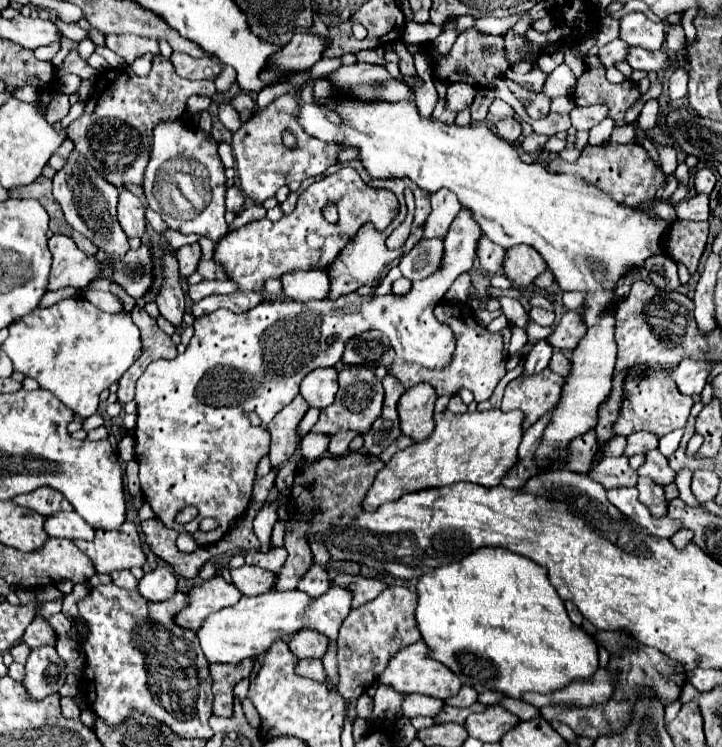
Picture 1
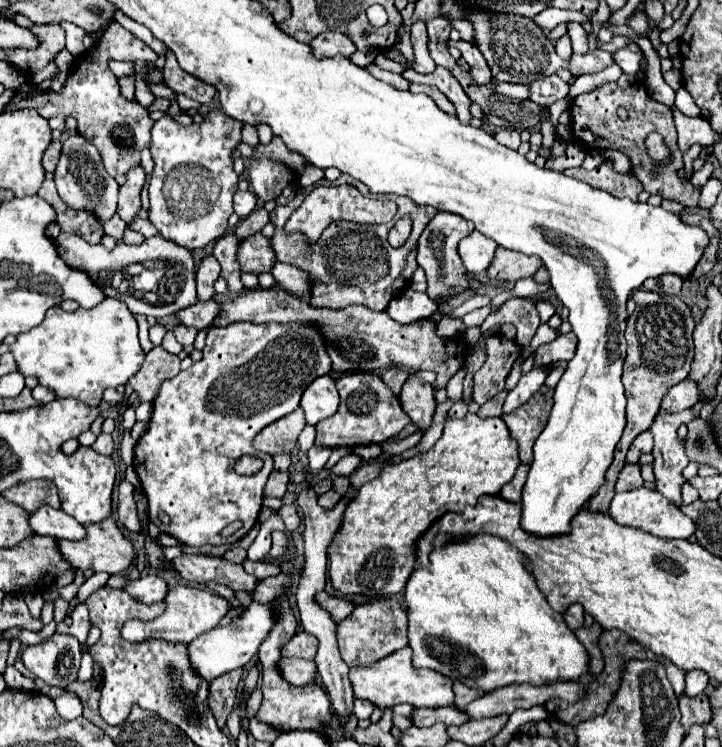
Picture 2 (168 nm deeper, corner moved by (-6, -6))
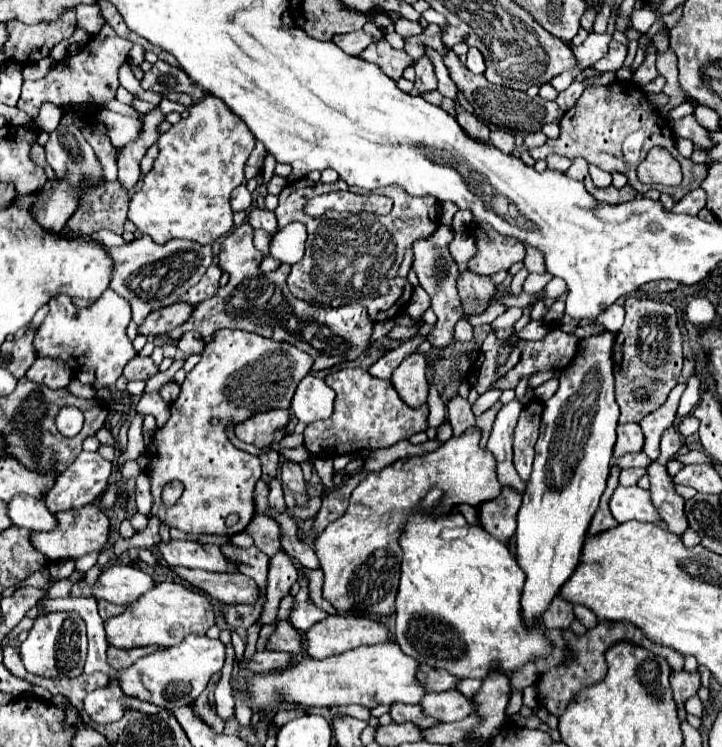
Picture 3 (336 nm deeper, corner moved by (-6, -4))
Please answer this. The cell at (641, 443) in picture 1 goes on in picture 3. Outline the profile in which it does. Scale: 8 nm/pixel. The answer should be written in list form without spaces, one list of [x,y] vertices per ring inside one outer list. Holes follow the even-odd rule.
[[[638,424],[618,426],[618,442],[614,446],[614,458],[622,458],[630,452],[640,452],[644,446],[644,434]]]

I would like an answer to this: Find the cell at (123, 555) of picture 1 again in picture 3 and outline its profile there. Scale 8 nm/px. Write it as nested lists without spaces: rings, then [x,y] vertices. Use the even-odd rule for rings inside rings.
[[[84,506],[82,510],[66,510],[58,512],[58,528],[52,532],[34,532],[32,544],[38,552],[42,552],[48,560],[76,560],[90,552],[102,552],[110,542],[110,520],[98,506]]]

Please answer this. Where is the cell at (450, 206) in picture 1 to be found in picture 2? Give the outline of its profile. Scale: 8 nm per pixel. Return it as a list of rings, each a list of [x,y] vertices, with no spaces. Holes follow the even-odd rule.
[[[438,212],[428,226],[424,228],[420,240],[418,240],[418,266],[426,272],[426,294],[438,302],[444,304],[446,300],[452,300],[456,296],[460,296],[462,292],[466,292],[470,288],[468,282],[468,272],[458,256],[458,242],[468,236],[474,230],[474,224],[470,224],[468,220],[462,220],[462,216],[454,216],[452,212]]]

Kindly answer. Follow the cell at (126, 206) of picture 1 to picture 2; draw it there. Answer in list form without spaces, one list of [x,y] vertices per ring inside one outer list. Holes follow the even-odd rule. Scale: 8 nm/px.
[[[134,166],[126,174],[126,182],[120,186],[118,192],[118,214],[124,222],[130,222],[134,216],[138,216],[140,206],[140,190],[144,186],[146,172],[142,166]]]

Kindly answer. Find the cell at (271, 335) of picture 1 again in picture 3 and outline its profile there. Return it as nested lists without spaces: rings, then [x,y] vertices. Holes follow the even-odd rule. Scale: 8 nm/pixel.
[[[218,330],[214,332],[212,342],[204,346],[202,360],[186,374],[186,380],[180,384],[180,396],[170,404],[168,422],[156,430],[154,446],[156,452],[148,456],[148,478],[152,488],[152,516],[156,516],[162,524],[170,528],[178,528],[186,534],[216,534],[216,536],[234,536],[246,530],[254,516],[254,486],[260,480],[260,458],[250,452],[238,450],[228,438],[228,424],[232,428],[236,422],[244,422],[258,412],[274,410],[274,408],[290,408],[290,398],[294,398],[294,390],[298,382],[312,372],[314,358],[310,354],[290,346],[288,342],[274,342],[270,338],[262,338],[258,334],[250,334],[244,330]],[[178,480],[184,484],[184,494],[172,508],[164,508],[160,494],[162,488]],[[228,514],[238,514],[240,522],[234,528],[226,528],[224,520]]]

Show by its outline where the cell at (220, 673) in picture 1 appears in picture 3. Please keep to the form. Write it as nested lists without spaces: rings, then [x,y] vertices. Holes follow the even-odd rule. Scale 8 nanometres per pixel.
[[[202,692],[202,694],[198,696],[198,700],[194,702],[194,710],[196,710],[196,714],[198,714],[208,726],[212,726],[214,730],[224,730],[224,720],[216,714],[214,704],[210,704],[208,692]]]

